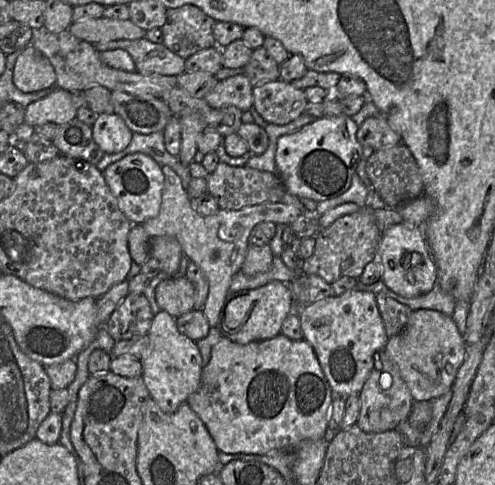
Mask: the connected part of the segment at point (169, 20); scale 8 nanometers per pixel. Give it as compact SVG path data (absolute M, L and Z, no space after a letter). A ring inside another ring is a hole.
M191 4L167 9L166 22L161 27L162 43L186 60L203 49L217 46L213 35L215 22Z

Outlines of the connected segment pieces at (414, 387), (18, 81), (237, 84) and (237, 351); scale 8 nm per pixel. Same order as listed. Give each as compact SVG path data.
M431 309L412 311L404 329L388 338L387 355L397 365L414 401L430 401L452 388L465 354L465 342L452 316Z
M30 44L16 60L13 82L24 93L38 92L56 86L56 73L49 60Z
M244 74L221 80L204 99L213 109L235 106L242 112L253 106L253 87Z
M280 333L273 338L253 341L244 345L222 336L213 346L210 361L203 366L199 386L195 392L189 395L187 402L205 424L219 451L225 453L265 454L269 451L294 451L294 448L304 440L324 439L328 428L329 410L334 396L335 394L324 375L312 345L305 339L292 340Z

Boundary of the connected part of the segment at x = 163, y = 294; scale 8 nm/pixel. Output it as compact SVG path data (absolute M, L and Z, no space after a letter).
M171 277L159 283L155 297L162 311L178 318L194 309L195 288L186 277Z

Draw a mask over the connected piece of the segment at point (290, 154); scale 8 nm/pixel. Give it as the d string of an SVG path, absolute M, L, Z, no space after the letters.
M343 114L323 116L295 133L279 137L275 162L286 192L317 202L344 193L351 184L363 153L356 136L358 127L351 117Z

